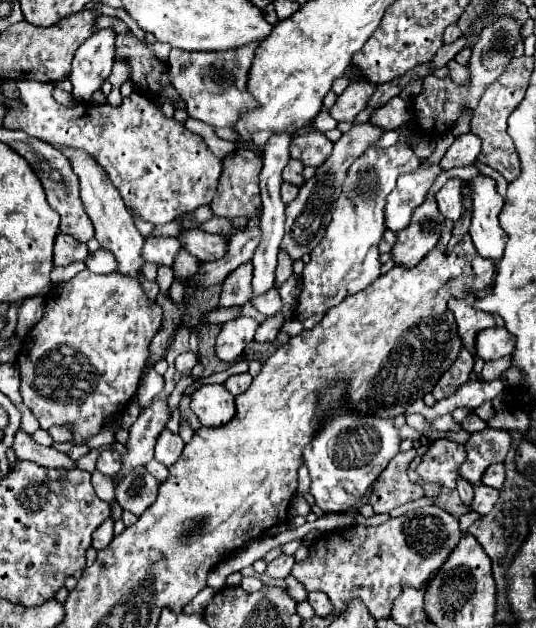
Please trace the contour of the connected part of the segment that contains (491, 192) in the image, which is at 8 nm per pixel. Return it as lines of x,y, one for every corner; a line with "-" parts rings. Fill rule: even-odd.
477,175
471,179
471,227
469,235
481,257
491,257
499,263
507,233
499,225
499,213
503,197
497,191
497,183
491,177

